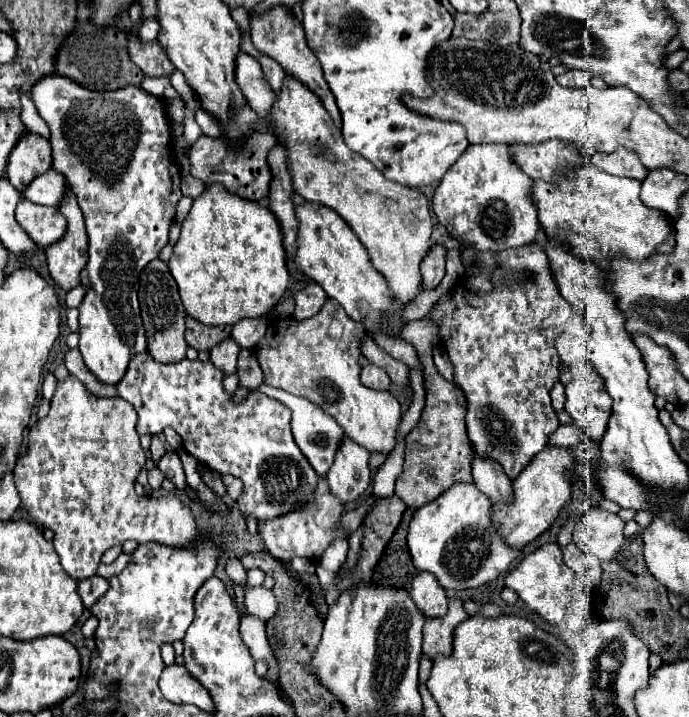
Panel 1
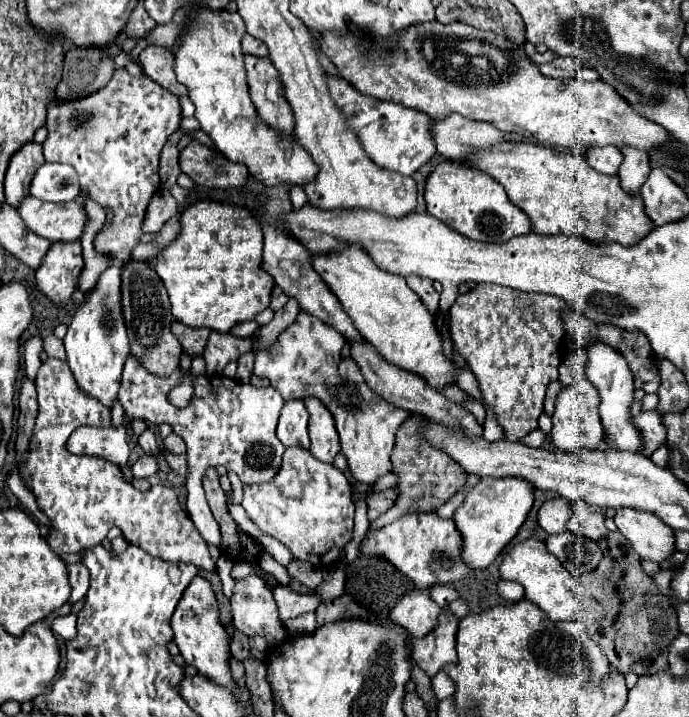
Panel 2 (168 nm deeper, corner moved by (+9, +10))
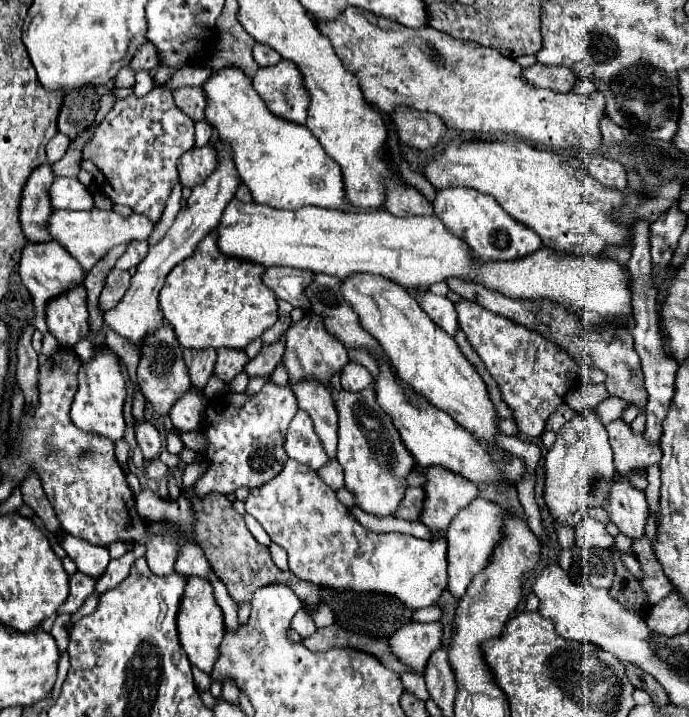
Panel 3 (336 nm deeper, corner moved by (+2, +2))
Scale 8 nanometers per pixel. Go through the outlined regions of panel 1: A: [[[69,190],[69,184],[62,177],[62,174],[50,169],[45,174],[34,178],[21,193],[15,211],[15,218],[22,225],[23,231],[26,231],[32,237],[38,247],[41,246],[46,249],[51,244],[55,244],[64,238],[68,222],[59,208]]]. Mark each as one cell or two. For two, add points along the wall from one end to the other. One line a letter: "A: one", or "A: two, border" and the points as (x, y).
A: two, border (21, 197), (40, 204), (58, 209)

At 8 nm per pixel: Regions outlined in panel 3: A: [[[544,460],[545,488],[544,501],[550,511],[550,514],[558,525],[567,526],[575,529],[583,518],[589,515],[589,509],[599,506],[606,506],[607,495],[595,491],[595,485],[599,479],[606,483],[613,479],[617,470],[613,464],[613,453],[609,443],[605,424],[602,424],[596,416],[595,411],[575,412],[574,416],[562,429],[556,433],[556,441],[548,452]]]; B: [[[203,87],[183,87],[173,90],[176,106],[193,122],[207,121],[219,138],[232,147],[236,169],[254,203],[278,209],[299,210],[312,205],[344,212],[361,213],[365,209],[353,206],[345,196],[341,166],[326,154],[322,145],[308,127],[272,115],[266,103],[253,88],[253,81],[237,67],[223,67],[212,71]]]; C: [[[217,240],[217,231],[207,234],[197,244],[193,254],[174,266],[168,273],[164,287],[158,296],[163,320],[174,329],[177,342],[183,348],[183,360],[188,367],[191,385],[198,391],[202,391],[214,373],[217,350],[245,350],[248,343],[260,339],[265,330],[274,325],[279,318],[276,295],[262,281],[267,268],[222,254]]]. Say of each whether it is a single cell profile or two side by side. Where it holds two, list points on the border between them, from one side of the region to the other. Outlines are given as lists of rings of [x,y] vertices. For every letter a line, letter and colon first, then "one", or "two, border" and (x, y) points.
A: one
B: two, border (203, 87), (202, 89), (206, 97), (204, 111), (206, 120)
C: two, border (183, 349), (213, 348), (216, 351)

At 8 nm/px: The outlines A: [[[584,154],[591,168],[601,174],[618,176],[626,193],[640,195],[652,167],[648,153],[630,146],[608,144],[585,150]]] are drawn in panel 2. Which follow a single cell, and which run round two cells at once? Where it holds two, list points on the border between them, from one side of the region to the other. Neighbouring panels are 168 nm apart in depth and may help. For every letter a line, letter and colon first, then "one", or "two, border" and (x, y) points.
A: two, border (620, 147), (622, 158), (617, 167), (616, 174)

